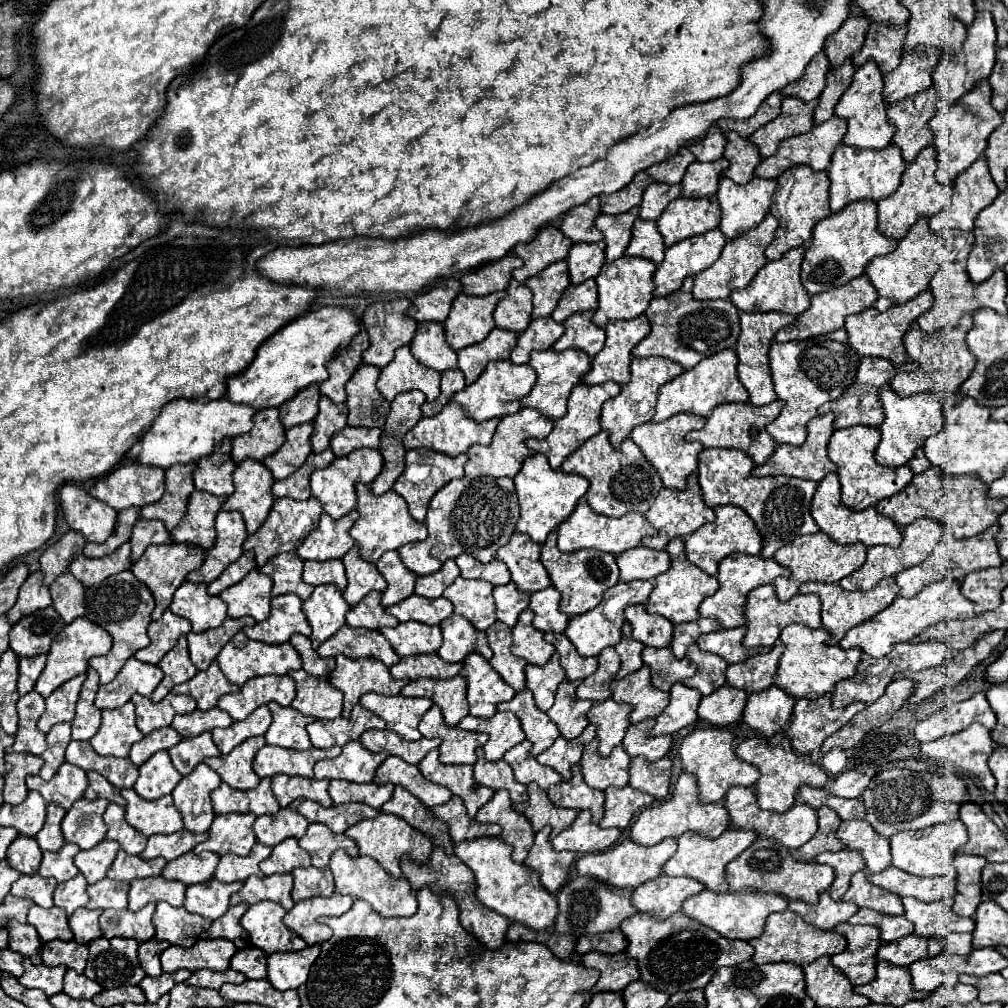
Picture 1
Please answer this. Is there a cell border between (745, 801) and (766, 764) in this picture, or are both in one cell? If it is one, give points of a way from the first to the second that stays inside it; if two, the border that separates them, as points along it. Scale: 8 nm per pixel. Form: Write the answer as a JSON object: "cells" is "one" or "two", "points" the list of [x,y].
{"cells":"two","points":[[753,788],[758,807],[763,810],[785,813],[788,809],[795,806],[797,800]]}

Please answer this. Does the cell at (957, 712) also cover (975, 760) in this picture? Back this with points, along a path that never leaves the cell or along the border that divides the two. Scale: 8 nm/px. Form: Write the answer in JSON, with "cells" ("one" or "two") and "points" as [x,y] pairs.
{"cells":"two","points":[[956,733],[959,733],[964,729],[968,729],[970,725],[973,725],[975,723],[982,724],[984,727],[986,727],[986,729],[990,730]]}

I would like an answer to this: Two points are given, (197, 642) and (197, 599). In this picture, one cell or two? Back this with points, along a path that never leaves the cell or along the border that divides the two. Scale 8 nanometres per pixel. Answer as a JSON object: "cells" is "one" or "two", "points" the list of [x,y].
{"cells":"two","points":[[191,632],[203,633],[205,630],[215,629],[226,620],[227,616]]}

